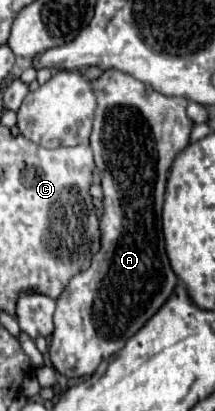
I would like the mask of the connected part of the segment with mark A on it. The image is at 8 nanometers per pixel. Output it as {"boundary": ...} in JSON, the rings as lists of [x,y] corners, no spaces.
{"boundary":[[[105,69],[91,81],[91,87],[97,93],[97,107],[89,143],[103,187],[103,213],[99,215],[101,249],[93,255],[89,269],[73,275],[57,299],[49,357],[53,367],[65,377],[91,375],[103,359],[117,353],[123,343],[133,337],[173,295],[179,279],[165,253],[161,211],[171,163],[175,155],[189,145],[193,129],[193,121],[187,117],[185,97],[165,97],[151,85],[137,81],[127,73]]]}

